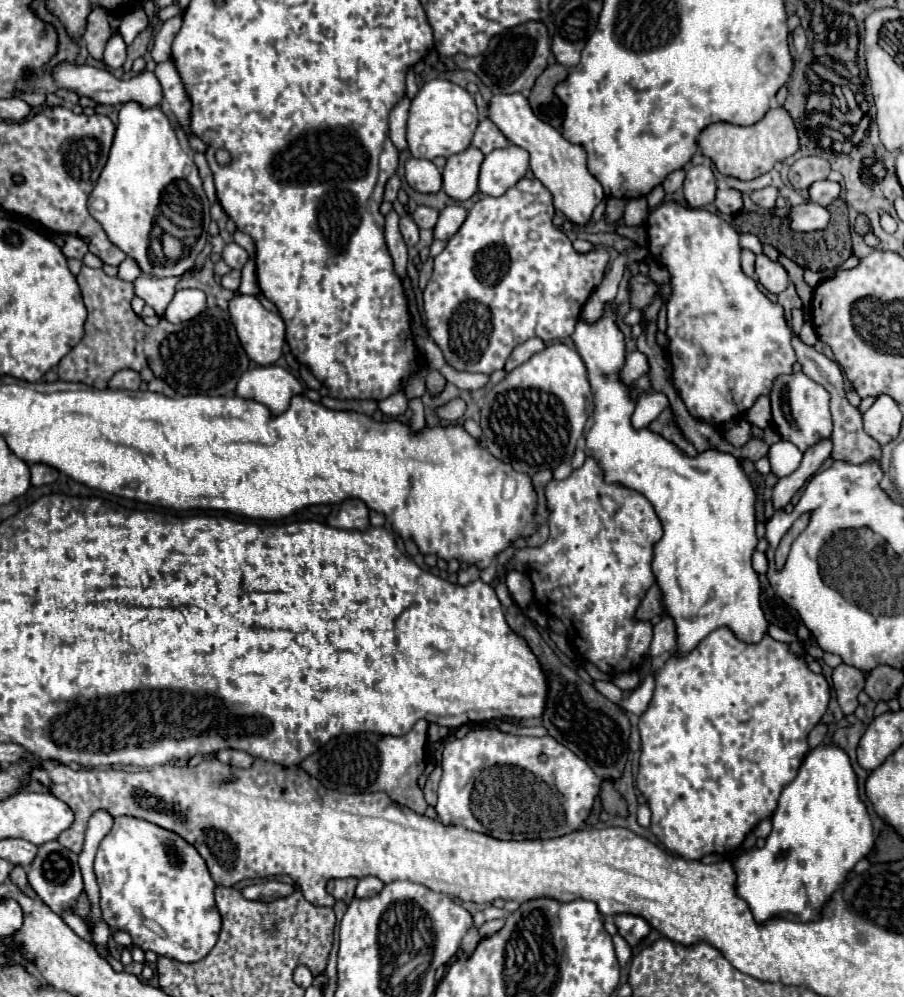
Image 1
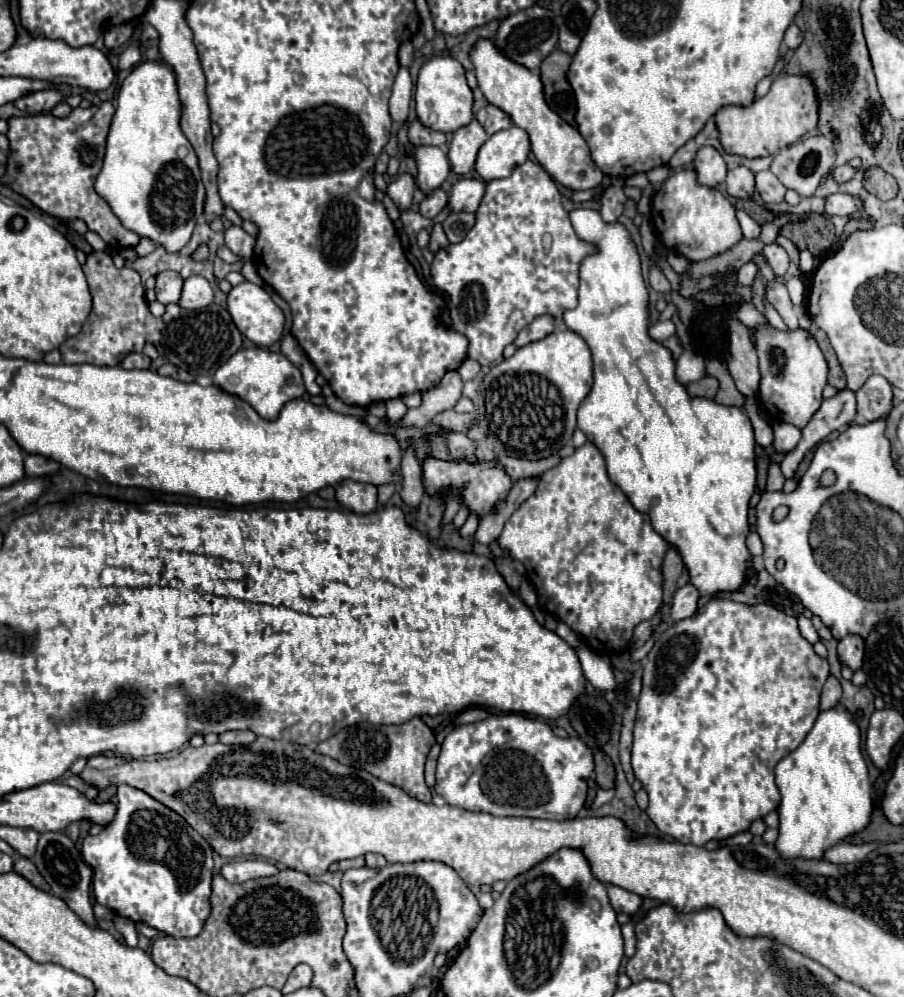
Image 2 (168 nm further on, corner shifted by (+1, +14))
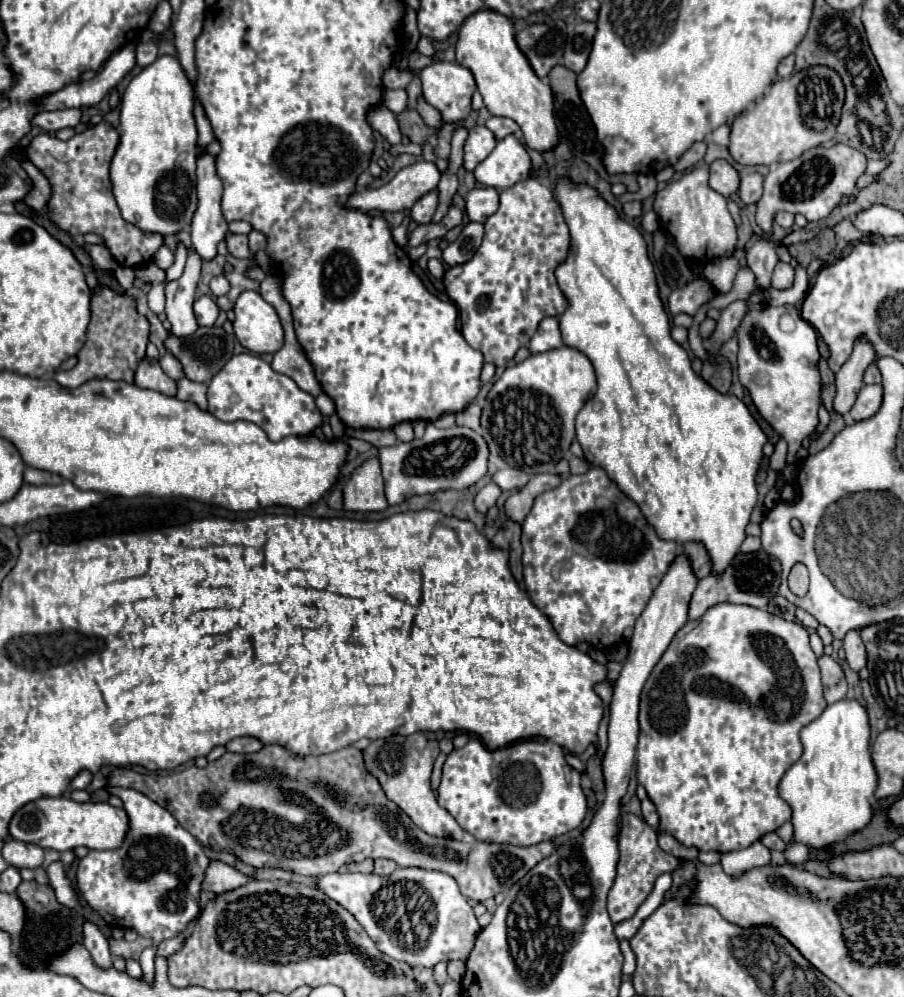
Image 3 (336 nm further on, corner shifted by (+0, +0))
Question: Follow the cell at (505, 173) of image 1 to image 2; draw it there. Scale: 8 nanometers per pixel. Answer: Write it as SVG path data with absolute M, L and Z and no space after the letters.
M510 126L506 130L500 130L498 134L492 134L482 144L474 168L484 182L506 178L512 174L514 166L526 162L528 154L530 154L528 134L518 126Z

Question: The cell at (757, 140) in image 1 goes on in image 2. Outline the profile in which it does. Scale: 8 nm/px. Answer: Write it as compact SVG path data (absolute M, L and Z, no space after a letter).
M786 74L772 82L772 88L764 98L754 100L748 108L724 106L716 112L714 120L720 132L720 142L724 152L738 154L744 158L772 156L776 150L794 144L806 132L816 128L818 114L816 114L814 88L808 78Z

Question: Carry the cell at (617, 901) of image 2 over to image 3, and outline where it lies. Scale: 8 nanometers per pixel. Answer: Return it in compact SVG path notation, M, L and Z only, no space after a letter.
M623 814L623 818L621 818L619 850L621 850L621 860L619 860L619 868L617 868L617 878L615 878L615 884L609 890L609 898L607 898L607 910L609 910L613 924L633 918L637 908L651 894L657 876L661 876L663 872L675 870L675 866L679 864L679 860L675 856L671 856L659 848L657 830L651 828L643 818L639 818L635 814Z

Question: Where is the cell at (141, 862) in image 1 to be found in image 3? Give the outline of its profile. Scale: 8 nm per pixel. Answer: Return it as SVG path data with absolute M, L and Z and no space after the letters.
M105 786L109 794L117 794L123 800L123 806L129 814L129 832L127 840L117 850L91 850L77 868L77 888L81 896L89 902L89 906L103 916L103 920L111 926L131 928L143 938L151 938L161 942L165 938L173 938L185 930L185 926L197 916L199 912L199 892L203 882L203 872L209 864L199 842L179 826L179 822L159 804L149 800L145 794L125 788Z

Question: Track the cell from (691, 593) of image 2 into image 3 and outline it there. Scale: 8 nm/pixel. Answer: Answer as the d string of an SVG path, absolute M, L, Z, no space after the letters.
M763 550L749 552L749 554L739 552L723 574L709 574L703 580L699 580L697 590L691 598L689 620L697 620L707 608L721 604L721 602L767 608L769 600L779 592L779 586L781 586L781 562L775 556L771 556Z

